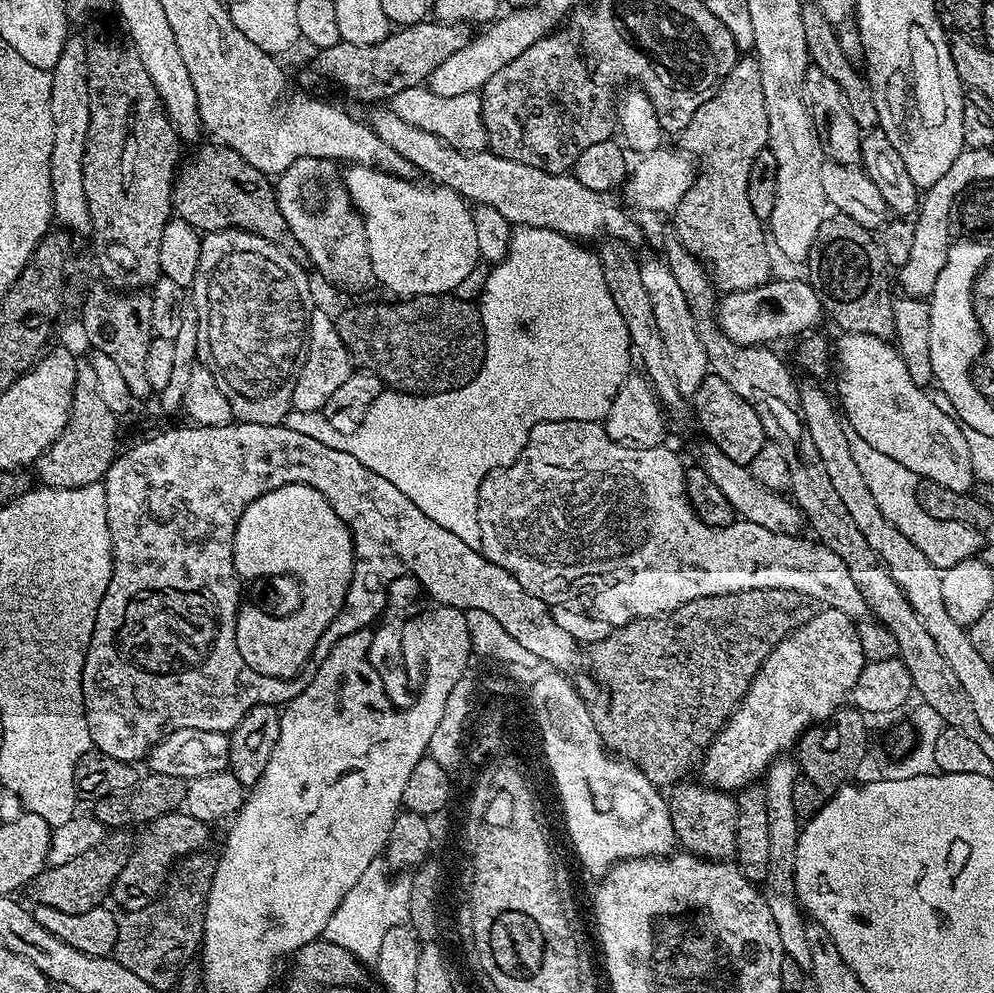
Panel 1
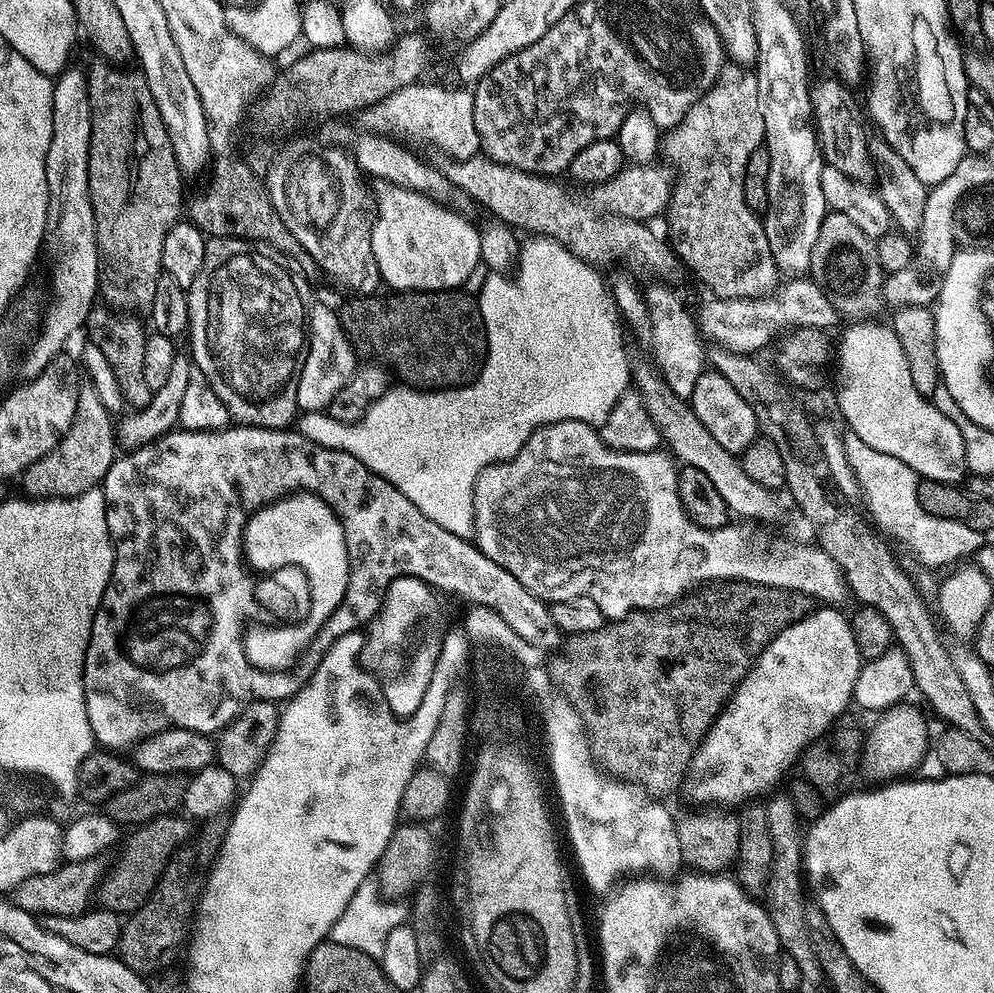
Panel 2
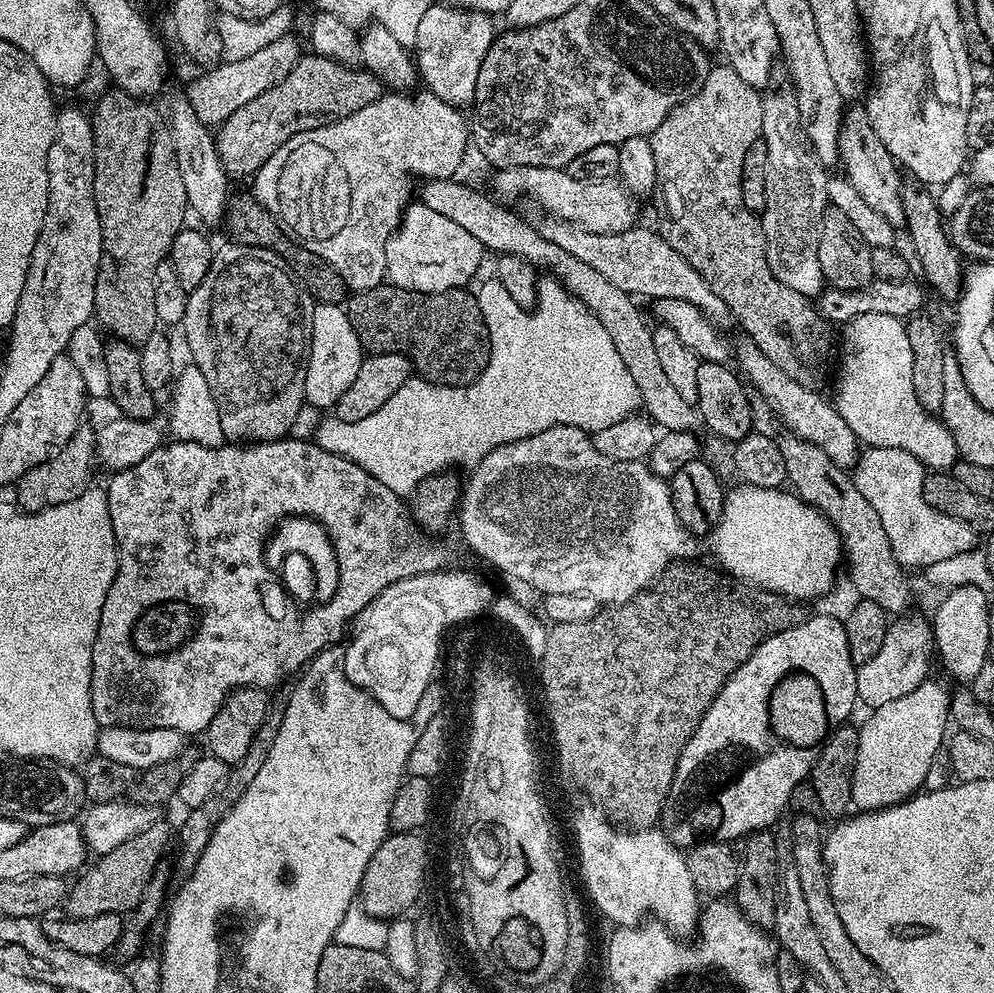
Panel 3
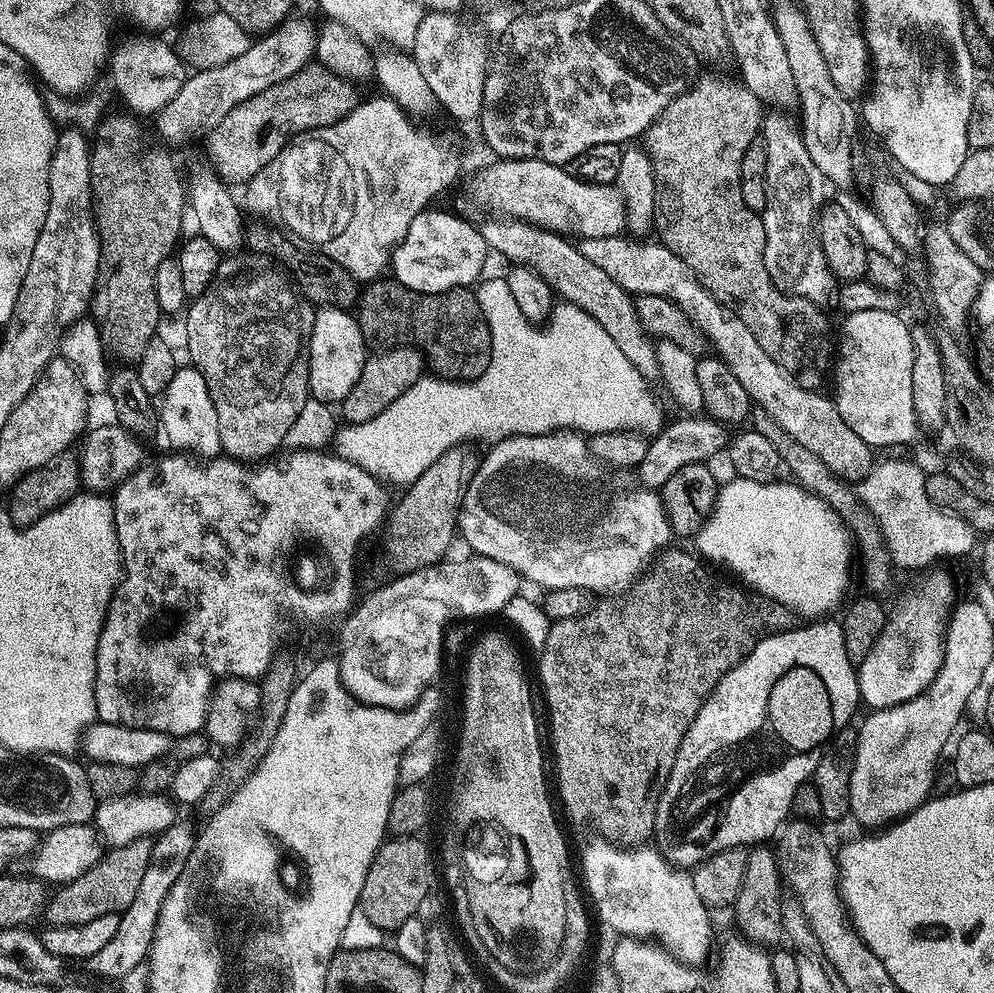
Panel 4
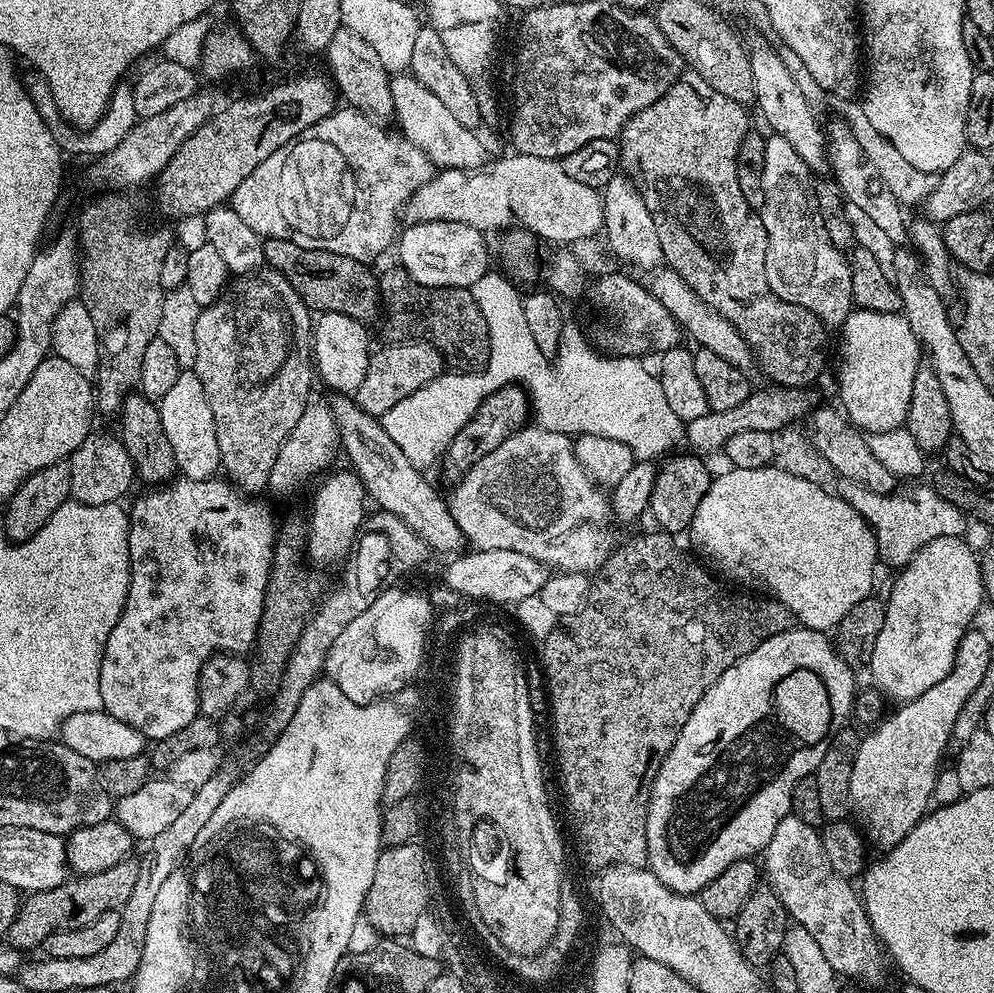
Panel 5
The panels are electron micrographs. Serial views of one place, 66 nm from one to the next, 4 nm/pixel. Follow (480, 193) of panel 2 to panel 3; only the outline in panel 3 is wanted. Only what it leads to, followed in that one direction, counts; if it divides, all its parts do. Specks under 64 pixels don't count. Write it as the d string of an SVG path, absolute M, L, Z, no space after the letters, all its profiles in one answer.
M545 215L544 221L539 221L540 233L550 238L562 250L574 254L574 258L582 258L588 266L594 266L598 274L610 278L618 290L627 292L633 298L648 296L652 300L662 298L682 299L684 302L693 303L698 310L713 322L720 322L723 316L729 315L726 302L710 290L706 278L678 254L678 250L671 248L659 231L651 232L648 228L633 226L622 233L592 233L578 224L570 221L559 220L553 215Z

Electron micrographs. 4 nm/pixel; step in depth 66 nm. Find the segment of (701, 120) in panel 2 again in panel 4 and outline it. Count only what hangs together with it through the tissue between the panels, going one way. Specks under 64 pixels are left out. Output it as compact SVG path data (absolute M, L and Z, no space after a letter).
M702 76L687 91L674 98L666 110L662 110L660 117L642 137L642 148L652 162L652 177L656 180L654 228L657 233L660 231L659 243L678 254L678 258L690 266L698 282L706 286L706 290L720 305L738 314L738 318L750 326L750 334L758 338L758 346L762 346L762 350L768 348L768 344L776 348L776 344L788 344L788 336L804 336L808 300L788 296L774 286L764 261L766 230L761 213L750 210L750 206L742 202L742 154L746 154L746 146L750 146L750 142L761 135L762 105L760 99L743 83L731 84L728 80Z

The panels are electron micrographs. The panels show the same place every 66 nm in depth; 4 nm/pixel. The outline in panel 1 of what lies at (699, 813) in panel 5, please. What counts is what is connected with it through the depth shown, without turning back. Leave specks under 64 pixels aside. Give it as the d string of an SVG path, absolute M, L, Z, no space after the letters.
M824 608L817 611L810 622L806 622L785 640L778 642L778 646L774 646L766 662L762 662L758 674L750 682L740 704L733 710L732 717L722 725L720 732L703 753L699 768L701 766L700 772L704 775L702 780L705 785L729 794L755 785L775 760L797 747L800 737L809 728L827 721L828 717L836 713L836 709L851 697L854 682L858 682L858 674L862 674L866 663L862 645L858 642L856 626L857 621L842 614L842 610Z

